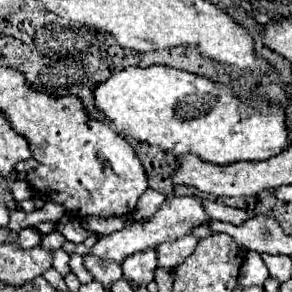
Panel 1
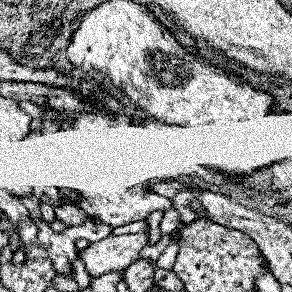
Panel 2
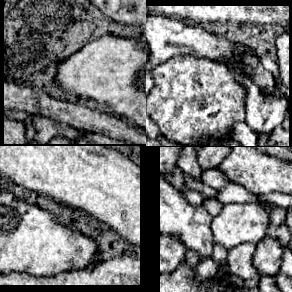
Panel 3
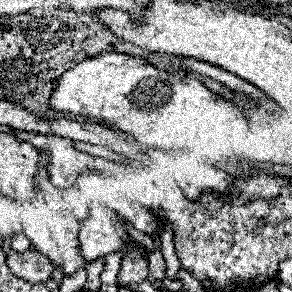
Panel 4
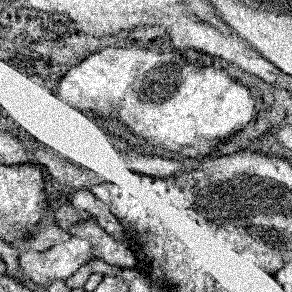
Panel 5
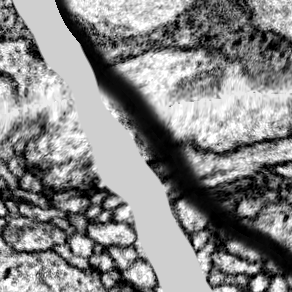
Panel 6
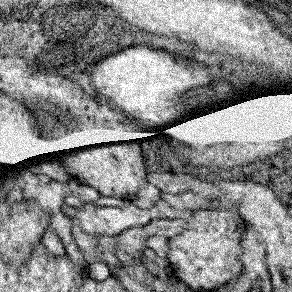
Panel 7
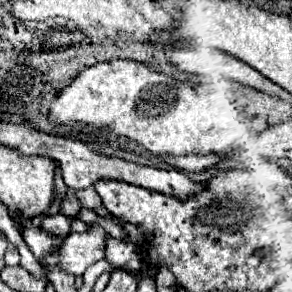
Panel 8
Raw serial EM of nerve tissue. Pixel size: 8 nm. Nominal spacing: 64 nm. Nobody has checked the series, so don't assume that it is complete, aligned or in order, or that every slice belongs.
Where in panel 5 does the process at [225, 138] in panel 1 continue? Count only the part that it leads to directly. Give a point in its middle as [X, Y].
[126, 84]

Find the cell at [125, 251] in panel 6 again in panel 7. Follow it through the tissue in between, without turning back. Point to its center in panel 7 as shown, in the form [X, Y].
[133, 266]

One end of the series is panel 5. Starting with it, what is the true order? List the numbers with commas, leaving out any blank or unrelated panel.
5, 8, 4, 3, 2, 7, 1, 6

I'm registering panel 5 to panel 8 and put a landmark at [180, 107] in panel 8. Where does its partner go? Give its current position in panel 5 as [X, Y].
[186, 90]

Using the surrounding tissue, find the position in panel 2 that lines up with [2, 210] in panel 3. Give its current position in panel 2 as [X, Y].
[165, 58]

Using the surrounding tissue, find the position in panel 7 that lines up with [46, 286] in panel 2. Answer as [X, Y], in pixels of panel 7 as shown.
[32, 252]

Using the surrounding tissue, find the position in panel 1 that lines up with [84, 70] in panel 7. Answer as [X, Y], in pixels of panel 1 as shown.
[76, 95]

